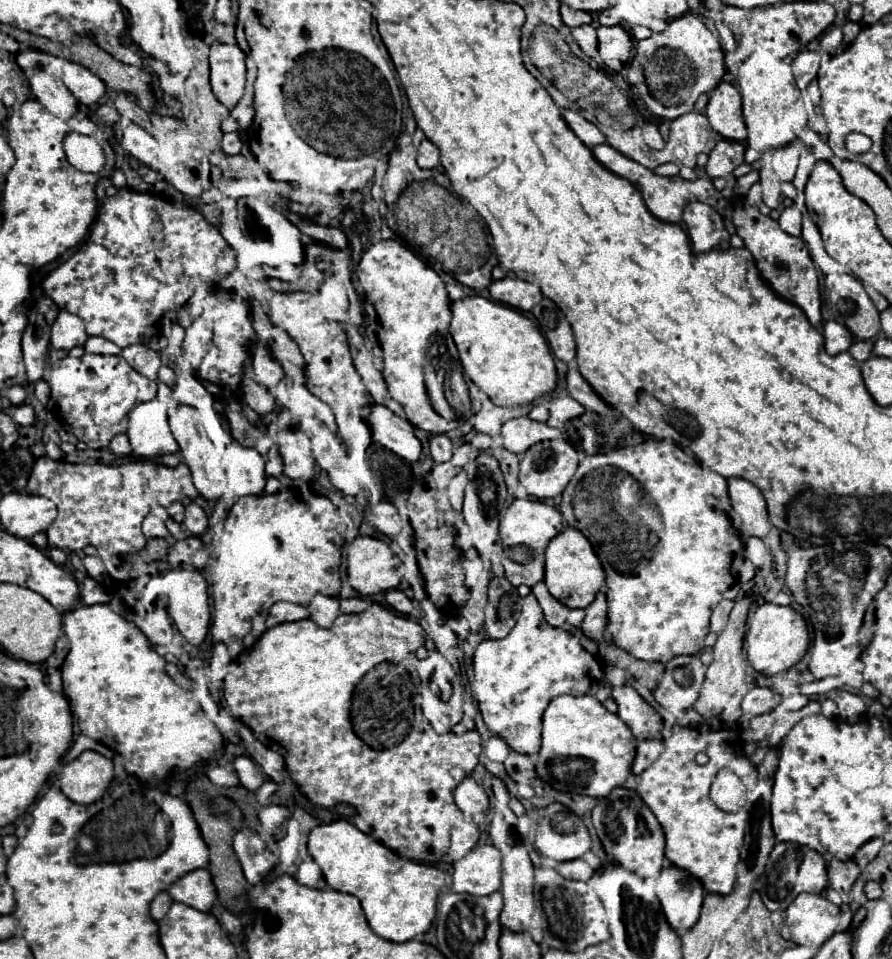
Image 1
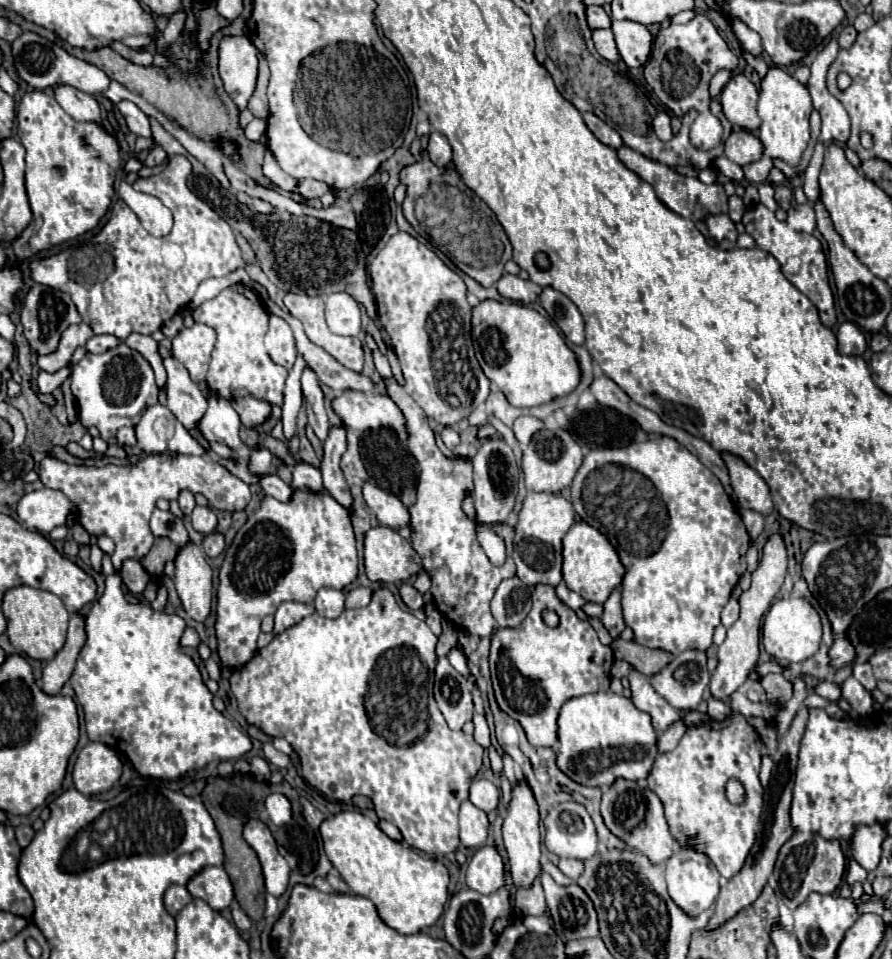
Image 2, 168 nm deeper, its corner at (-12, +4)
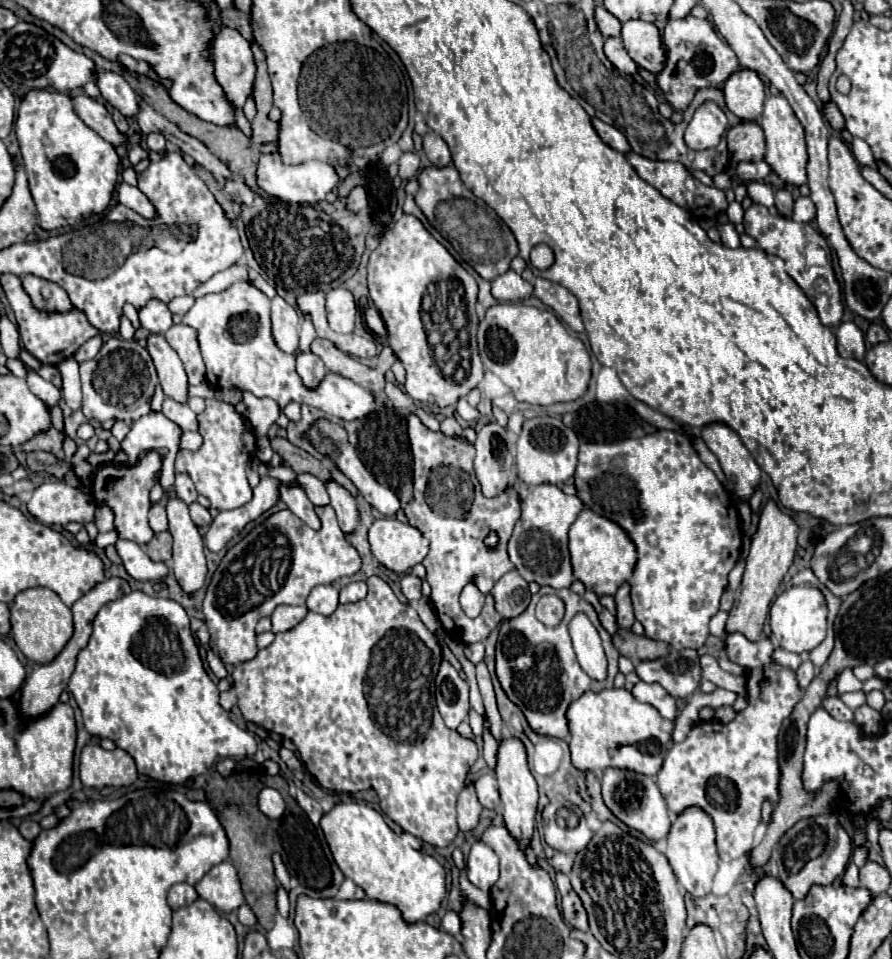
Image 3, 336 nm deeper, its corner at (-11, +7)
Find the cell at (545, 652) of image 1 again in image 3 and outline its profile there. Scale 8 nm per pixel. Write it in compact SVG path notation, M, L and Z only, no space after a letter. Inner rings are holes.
M541 586L541 590L537 594L533 594L531 604L527 606L527 610L523 614L519 614L517 618L505 620L501 624L499 630L499 642L497 642L497 678L505 690L505 694L509 696L511 702L515 702L523 714L527 716L531 728L539 734L547 734L547 736L555 736L555 738L569 738L569 726L567 726L567 708L573 700L577 700L583 692L591 690L591 692L601 692L605 688L613 688L613 678L619 672L617 670L617 658L619 652L615 652L613 644L611 644L611 636L609 632L601 626L595 608L579 594L575 594L569 588L563 590L555 590L549 586ZM543 594L557 594L563 602L565 602L565 618L561 620L559 626L555 628L547 628L545 624L541 624L535 618L535 604ZM577 612L585 612L589 616L589 620L595 624L597 632L601 634L607 658L609 658L609 676L603 682L597 682L593 678L589 678L573 652L571 640L569 640L569 620L577 614Z

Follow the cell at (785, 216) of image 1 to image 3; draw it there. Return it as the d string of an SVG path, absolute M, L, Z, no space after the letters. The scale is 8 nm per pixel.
M799 196L795 200L795 210L793 210L793 220L795 222L811 222L815 218L815 204L809 196Z

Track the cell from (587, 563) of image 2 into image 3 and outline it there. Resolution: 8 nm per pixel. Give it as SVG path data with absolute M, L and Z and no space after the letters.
M589 508L581 510L569 530L569 552L575 578L579 578L585 588L591 588L597 596L613 596L617 588L631 578L637 564L637 548L629 534L619 524L595 514Z

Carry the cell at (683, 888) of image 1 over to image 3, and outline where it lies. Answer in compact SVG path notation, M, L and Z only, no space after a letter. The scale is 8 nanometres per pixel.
M697 806L685 808L681 814L675 816L667 840L669 844L667 844L665 856L679 884L693 896L705 896L707 892L711 892L711 884L713 884L717 864L719 864L719 854L717 854L717 844L715 844L715 824L711 816L703 808L697 808Z

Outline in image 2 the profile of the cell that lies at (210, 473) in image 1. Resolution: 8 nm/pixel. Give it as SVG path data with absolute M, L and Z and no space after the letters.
M166 357L164 367L168 371L168 409L174 413L174 417L186 427L186 431L206 449L210 451L210 443L204 439L204 435L198 429L200 419L204 417L208 409L208 401L204 393L198 389L198 385L190 379L186 367L174 359Z

